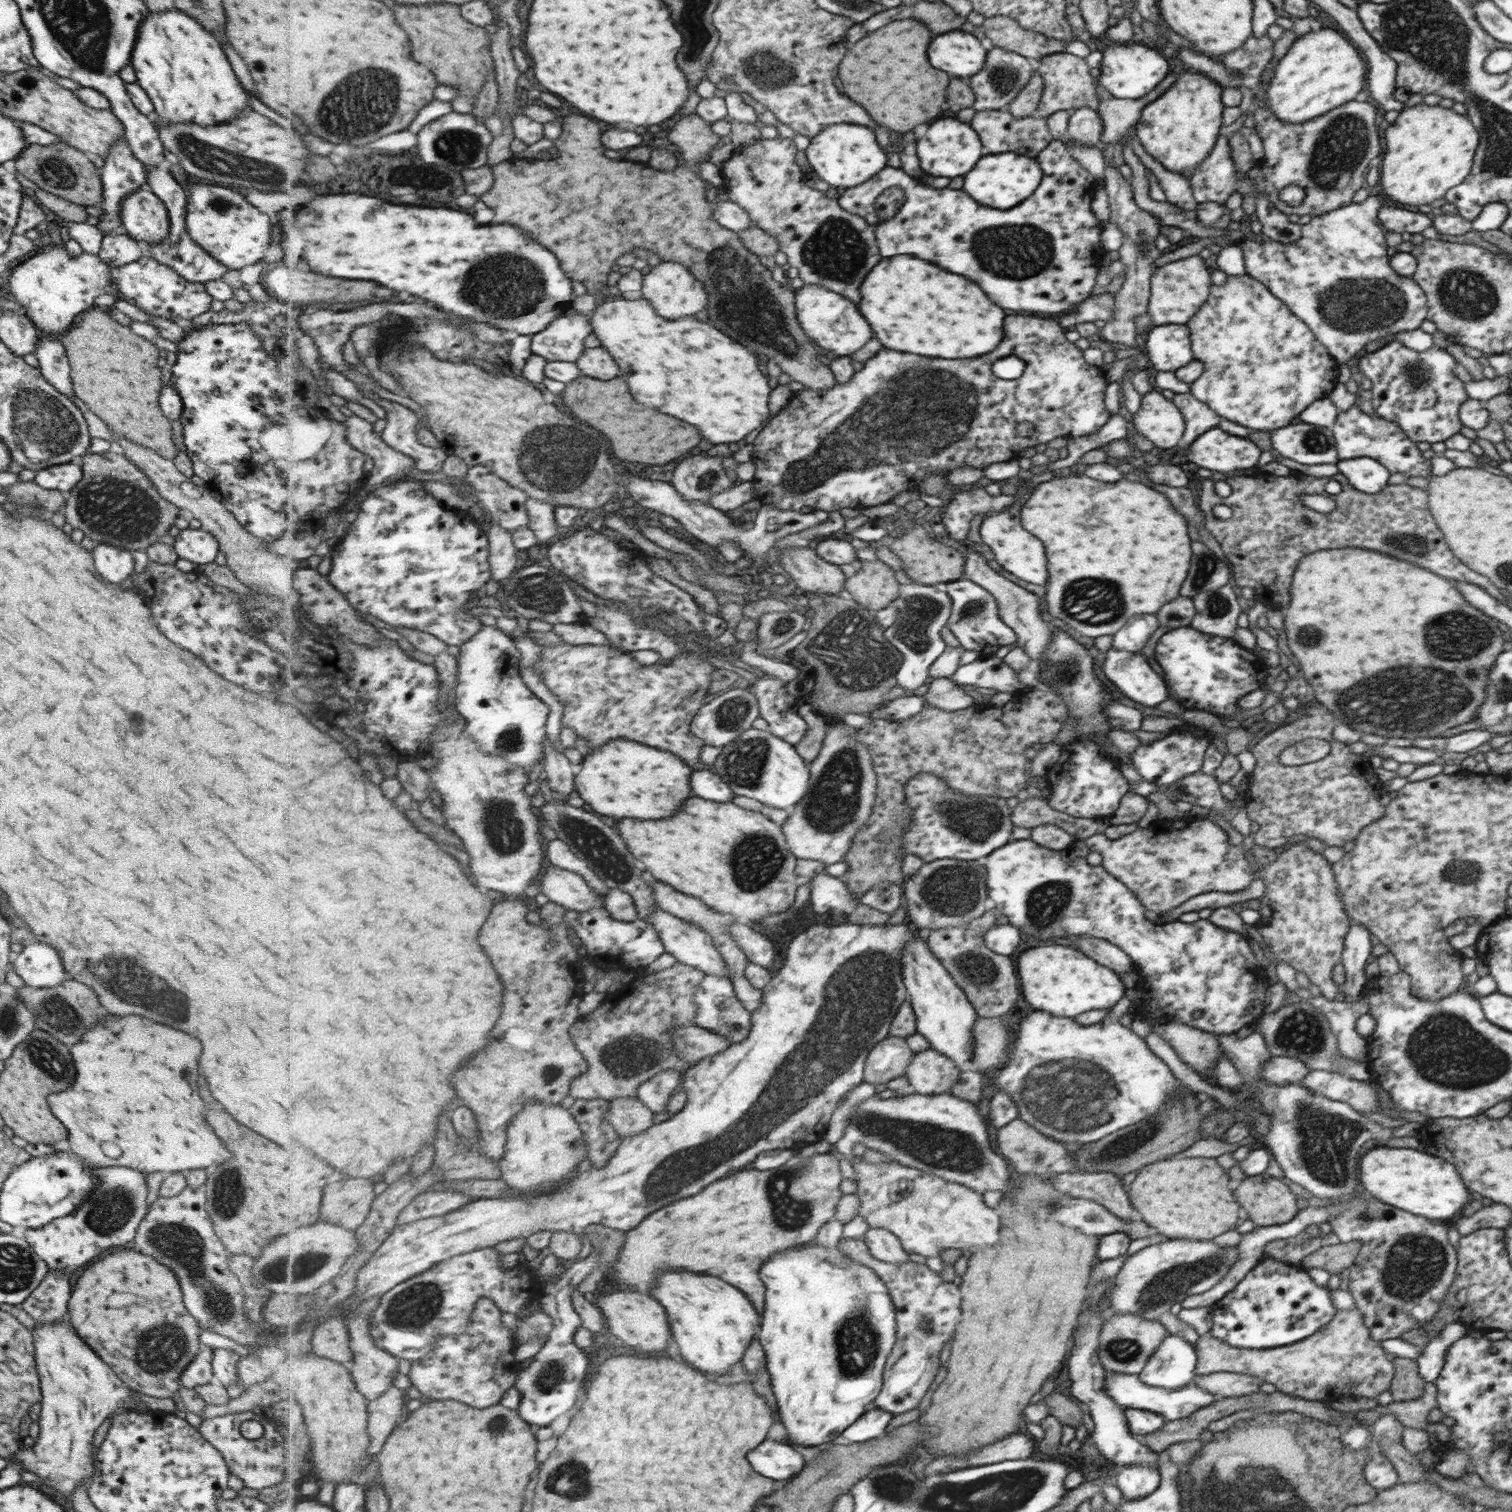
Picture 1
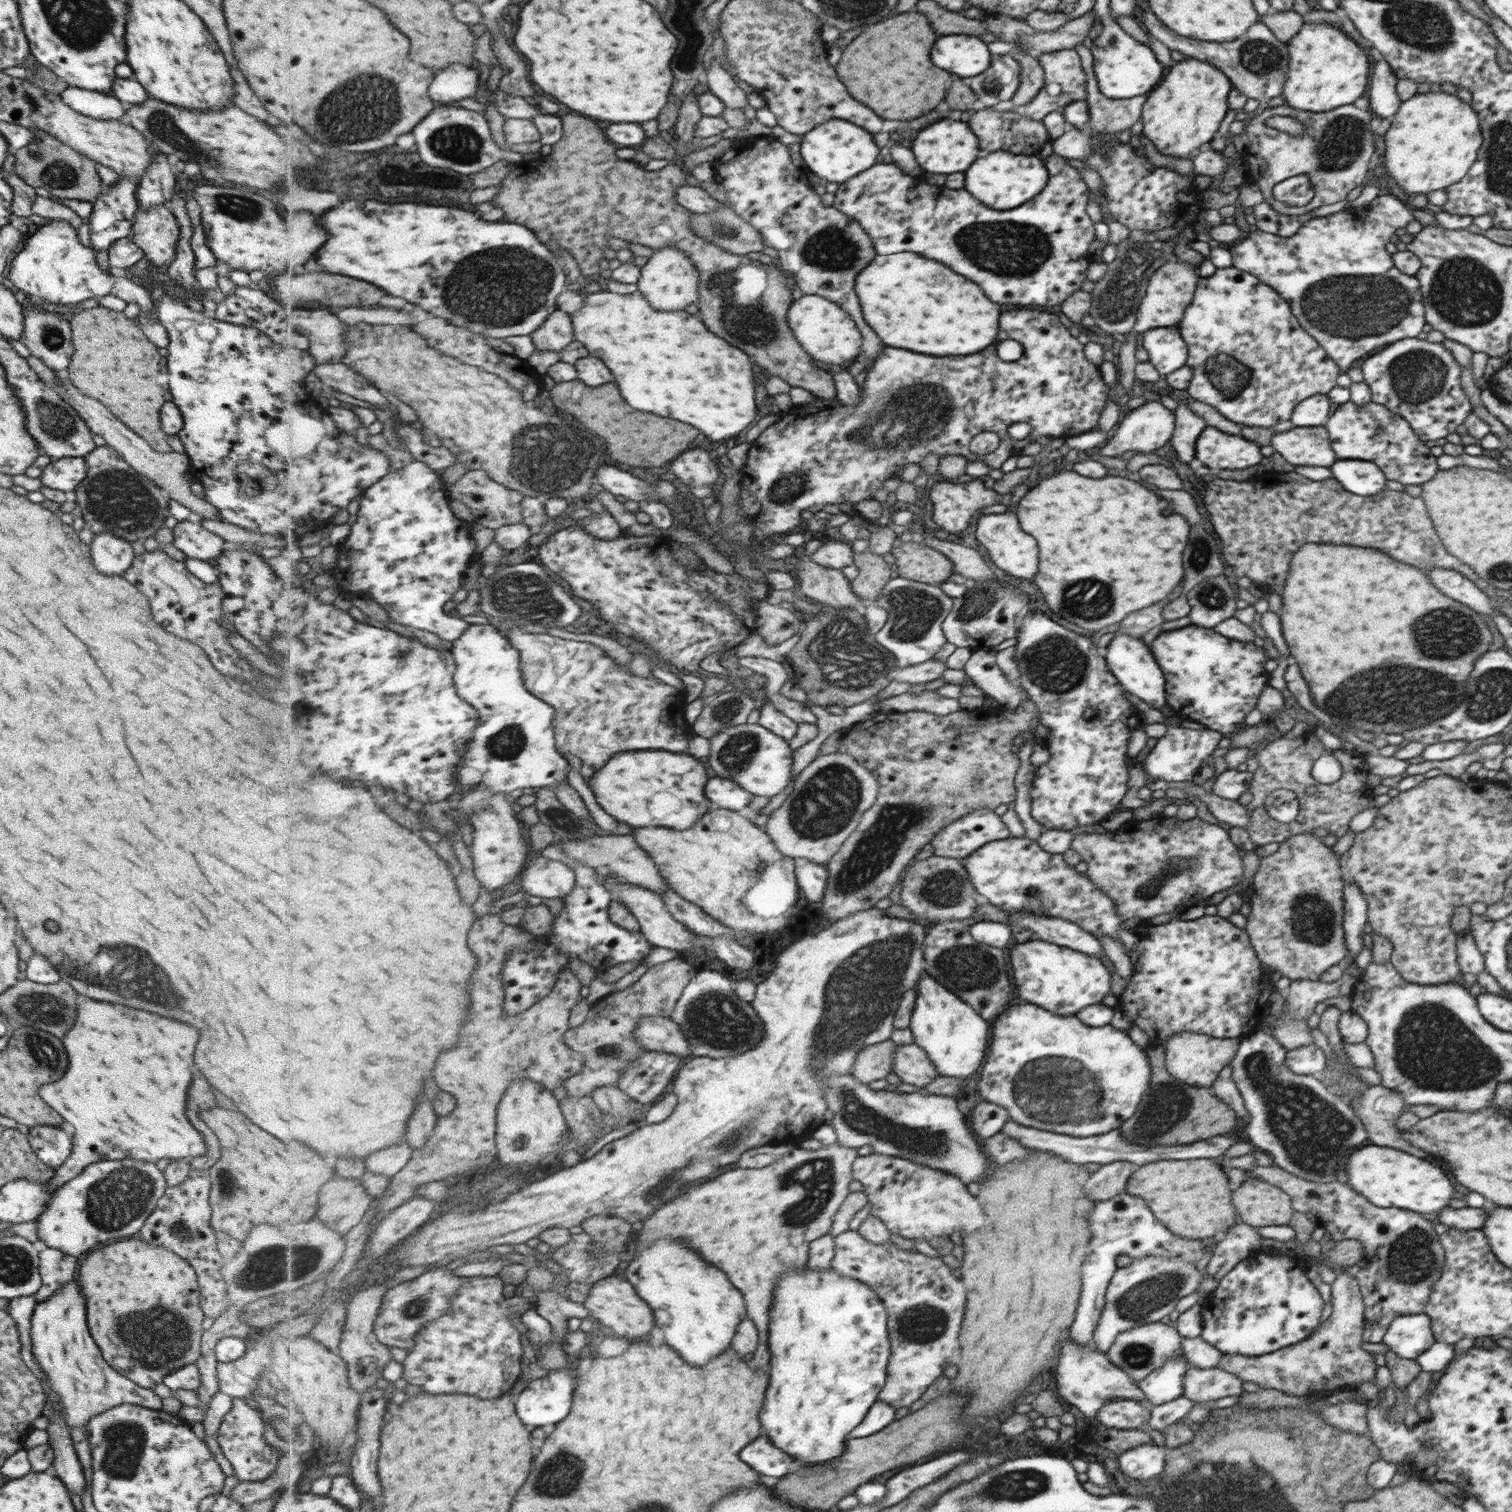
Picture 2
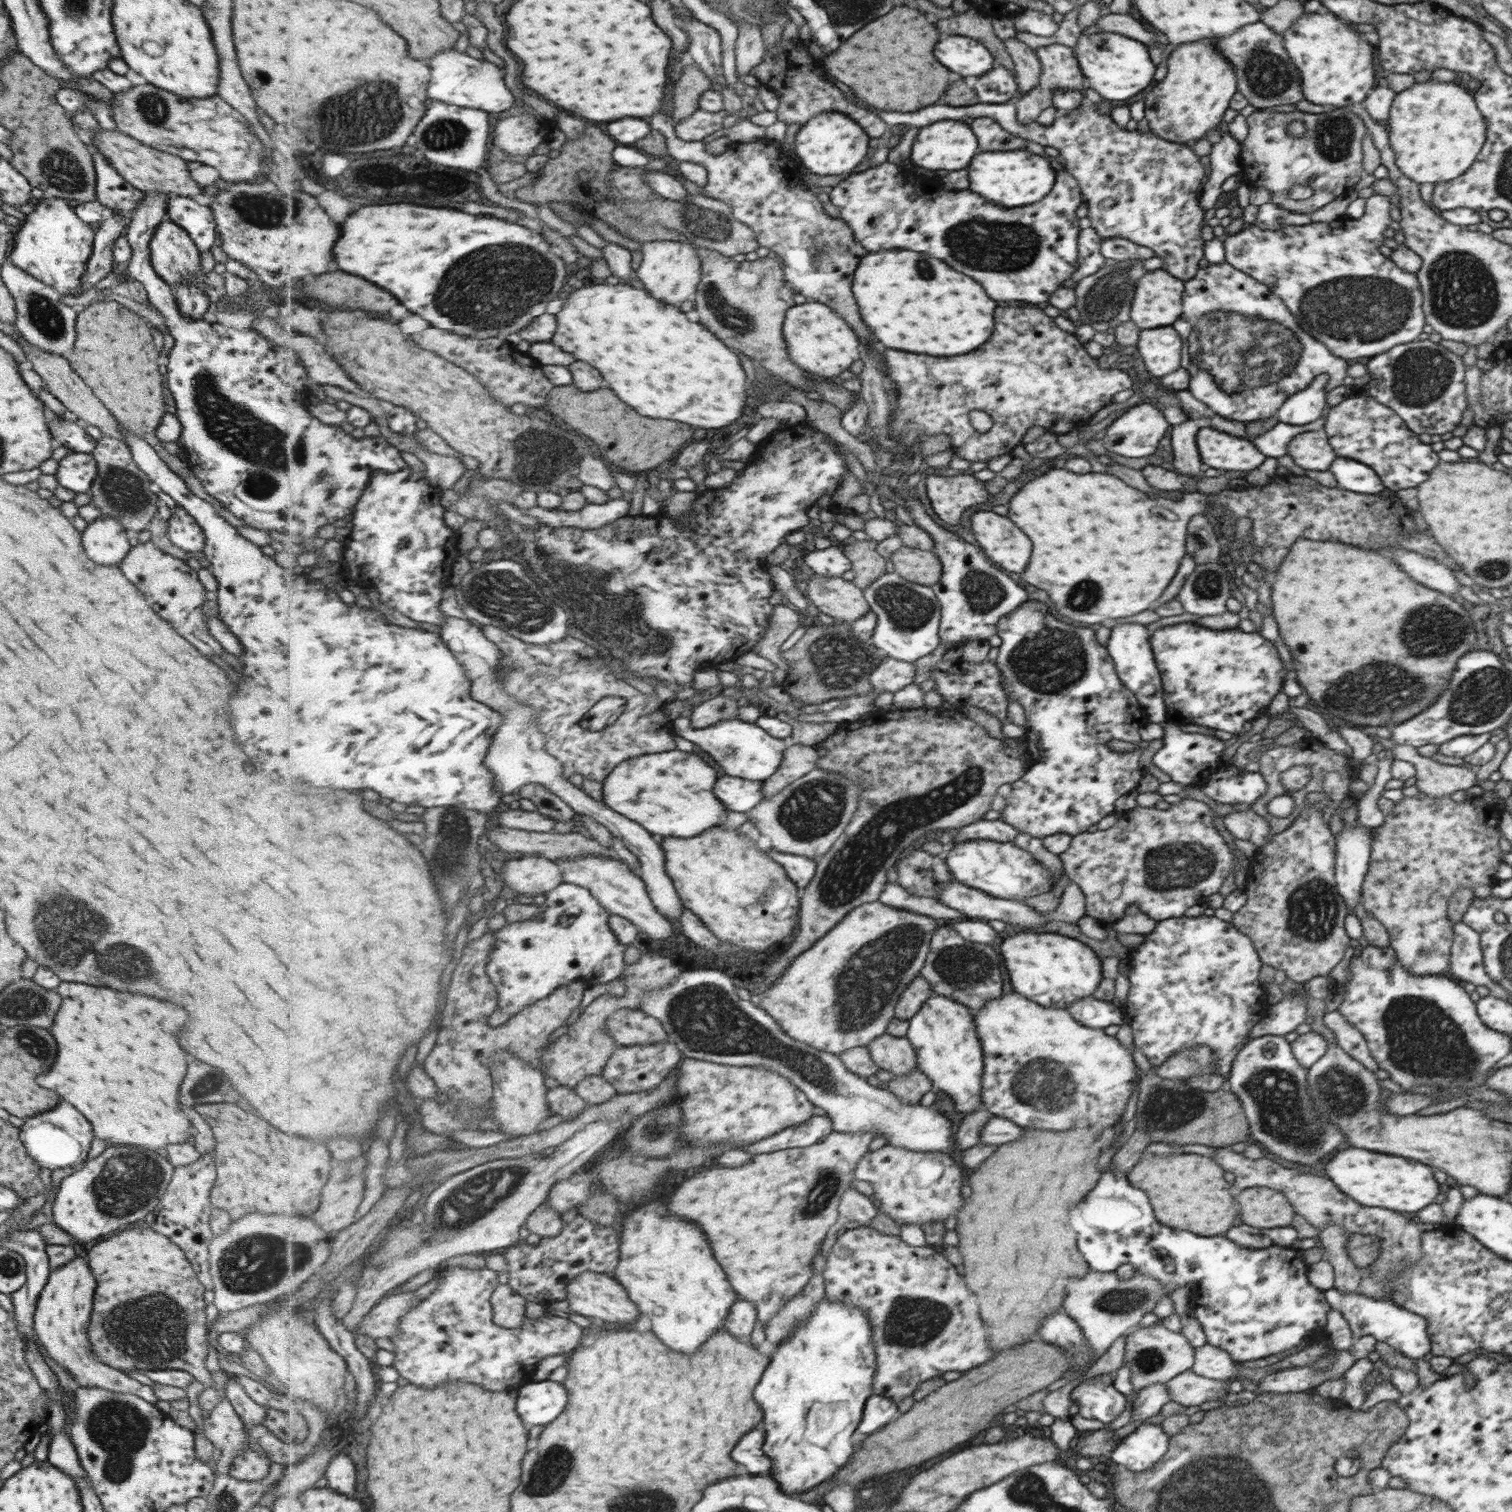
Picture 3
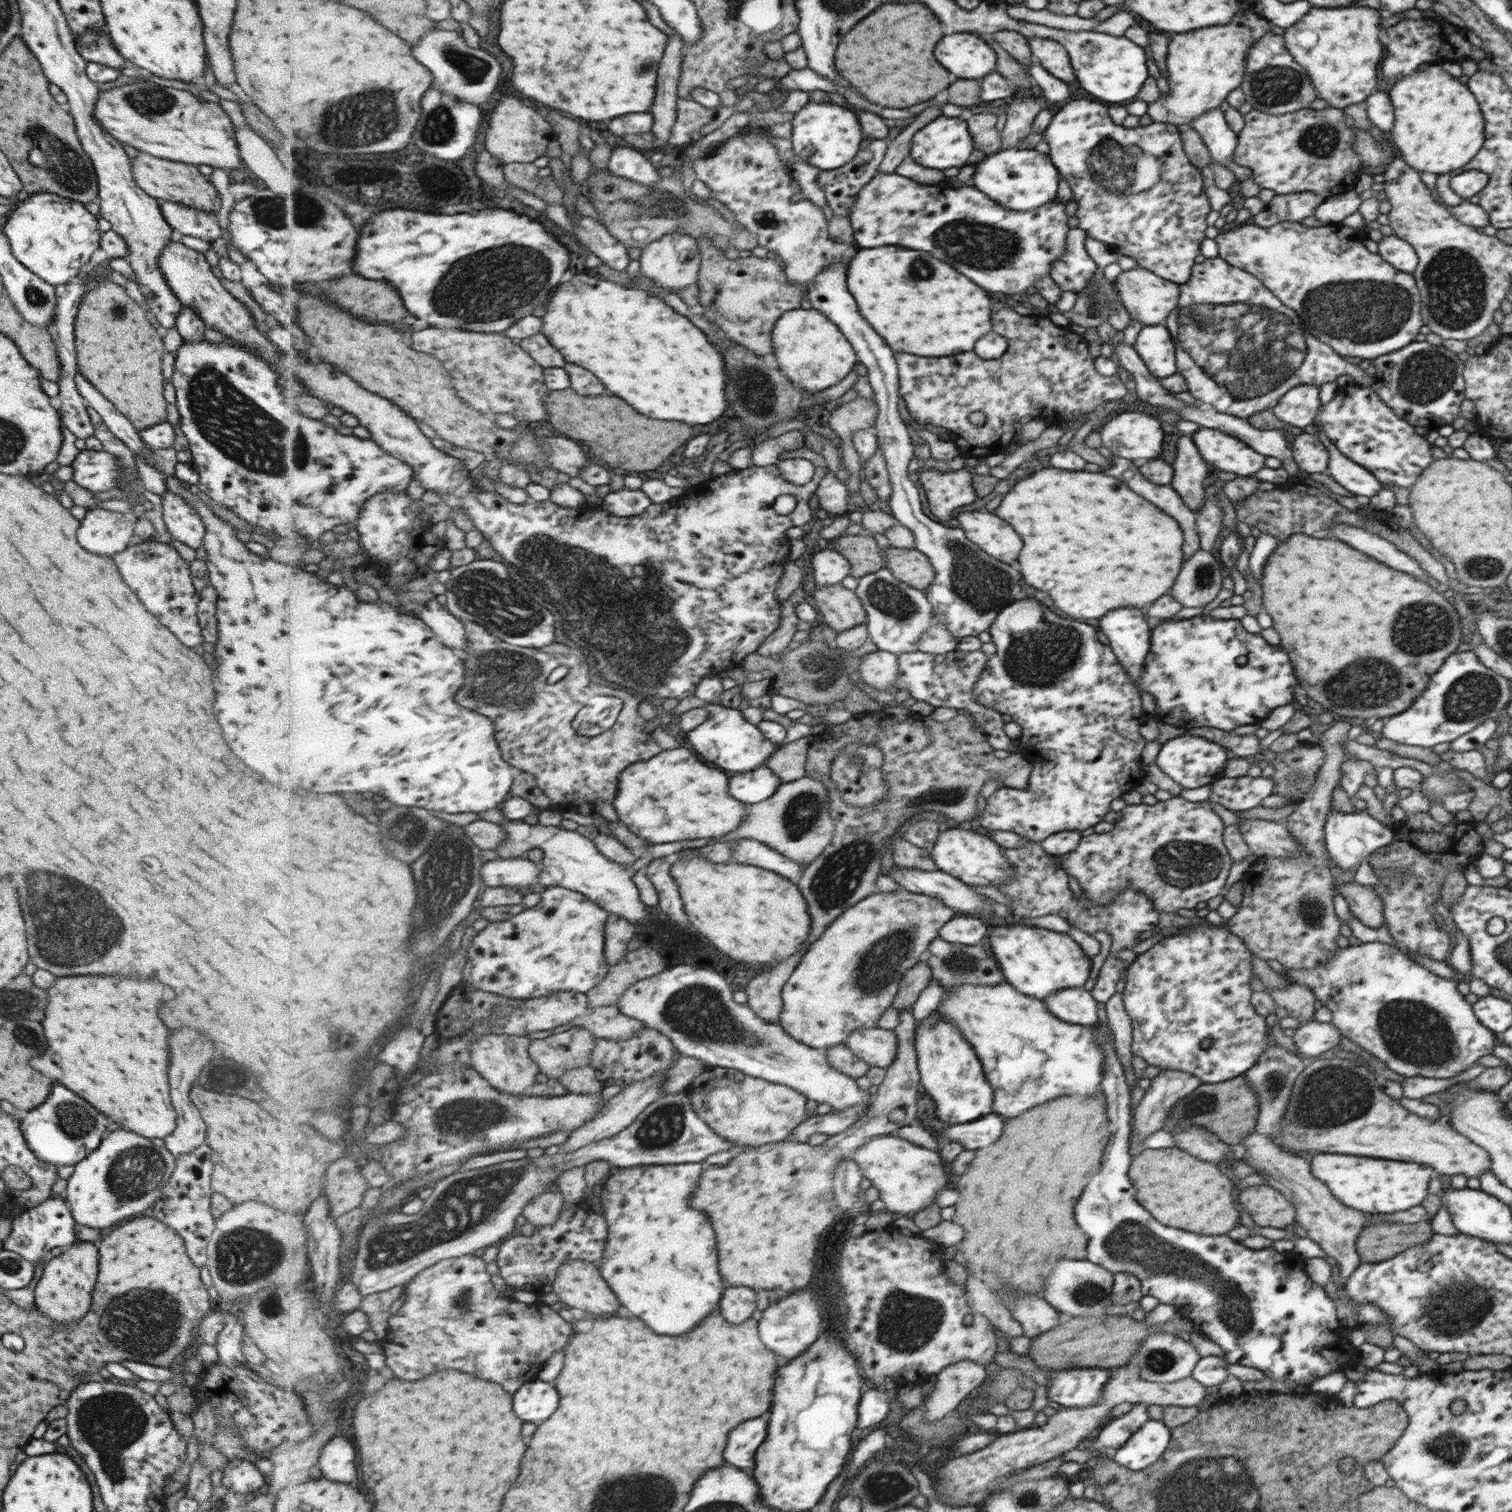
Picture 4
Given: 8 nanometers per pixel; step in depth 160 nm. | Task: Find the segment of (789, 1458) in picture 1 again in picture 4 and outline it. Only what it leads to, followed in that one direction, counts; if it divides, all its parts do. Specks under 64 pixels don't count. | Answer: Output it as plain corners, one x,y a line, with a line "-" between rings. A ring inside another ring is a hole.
765,1414
747,1420
733,1434
729,1434
729,1448
725,1450
725,1460
742,1471
752,1472
756,1467
757,1450
767,1438
769,1418

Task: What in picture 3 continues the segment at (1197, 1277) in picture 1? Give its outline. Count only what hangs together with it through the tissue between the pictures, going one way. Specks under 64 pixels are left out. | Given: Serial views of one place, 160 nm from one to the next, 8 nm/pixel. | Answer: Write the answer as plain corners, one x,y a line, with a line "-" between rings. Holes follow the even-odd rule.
1093,1271
1069,1279
1061,1310
1077,1323
1093,1354
1099,1356
1115,1338
1137,1328
1141,1316
1145,1312
1152,1312
1157,1300
1165,1296
1169,1296
1168,1290
1152,1276
1135,1272
1131,1278
1123,1280
1115,1272

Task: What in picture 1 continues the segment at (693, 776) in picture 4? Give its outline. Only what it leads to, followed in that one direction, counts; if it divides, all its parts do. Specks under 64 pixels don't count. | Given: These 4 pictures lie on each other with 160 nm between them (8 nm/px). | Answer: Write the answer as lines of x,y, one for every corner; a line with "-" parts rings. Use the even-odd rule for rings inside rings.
613,740
613,744
606,742
605,748
594,748
591,753
584,754
574,779
576,792
597,814
601,812
601,814
613,816
613,818
661,820
661,818
671,818
689,800
689,796
691,796
691,774
693,774
693,768
687,766
679,756
673,756
671,752
649,748
649,746
631,742
631,740

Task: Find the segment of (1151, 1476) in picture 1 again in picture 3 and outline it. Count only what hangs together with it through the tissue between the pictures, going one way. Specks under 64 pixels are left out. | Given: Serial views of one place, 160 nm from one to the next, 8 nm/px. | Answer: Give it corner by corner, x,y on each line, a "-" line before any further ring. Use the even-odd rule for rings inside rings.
1141,1423
1123,1437
1109,1453
1110,1459
1131,1472
1151,1468
1168,1448
1168,1436
1161,1425

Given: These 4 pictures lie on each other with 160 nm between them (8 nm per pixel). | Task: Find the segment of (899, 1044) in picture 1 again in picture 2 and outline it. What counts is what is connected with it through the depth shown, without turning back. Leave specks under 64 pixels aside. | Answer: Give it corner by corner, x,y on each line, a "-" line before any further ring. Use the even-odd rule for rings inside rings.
892,1040
867,1046
859,1052
854,1064
854,1076
864,1083
887,1078
893,1070
897,1044

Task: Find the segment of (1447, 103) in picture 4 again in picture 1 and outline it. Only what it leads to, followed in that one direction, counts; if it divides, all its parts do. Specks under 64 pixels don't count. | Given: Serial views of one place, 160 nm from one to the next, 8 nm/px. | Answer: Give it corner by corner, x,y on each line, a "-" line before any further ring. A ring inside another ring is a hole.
1423,103
1402,108
1397,120
1384,130
1385,152
1379,168
1379,184
1391,200
1419,206
1443,197
1453,187
1459,186
1469,174
1471,156
1478,145
1476,128
1467,116
1461,116
1449,108
1426,106

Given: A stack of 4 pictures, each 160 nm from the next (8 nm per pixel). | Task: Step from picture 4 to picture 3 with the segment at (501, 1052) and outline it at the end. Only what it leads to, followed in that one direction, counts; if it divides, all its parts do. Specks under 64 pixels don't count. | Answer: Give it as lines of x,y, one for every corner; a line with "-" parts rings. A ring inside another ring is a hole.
497,1051
492,1058
494,1059
490,1068
494,1082
493,1118
499,1124
499,1130
511,1133
517,1138
539,1132
535,1131
537,1126
554,1113
546,1097
549,1090
545,1084
547,1075
511,1051

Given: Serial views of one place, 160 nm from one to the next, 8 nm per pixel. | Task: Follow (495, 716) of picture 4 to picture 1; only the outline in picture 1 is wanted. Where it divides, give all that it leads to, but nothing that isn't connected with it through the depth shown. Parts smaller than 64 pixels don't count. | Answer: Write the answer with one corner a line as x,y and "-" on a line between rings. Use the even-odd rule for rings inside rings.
543,642
542,649
541,660
536,664
536,670
544,678
544,683
551,692
556,694
565,706
563,725
573,728
580,738
586,739
586,754
591,753
594,748
605,746
609,740
627,738
661,750
669,750
681,756
687,764
695,766
699,762
701,756
699,748
703,748
706,742
692,731
692,722
705,706
703,700
707,698
711,688
711,674
717,669
704,659
705,654
709,652
680,653
669,663
660,658
655,664
644,666
633,656
609,645
574,645
565,642
552,645

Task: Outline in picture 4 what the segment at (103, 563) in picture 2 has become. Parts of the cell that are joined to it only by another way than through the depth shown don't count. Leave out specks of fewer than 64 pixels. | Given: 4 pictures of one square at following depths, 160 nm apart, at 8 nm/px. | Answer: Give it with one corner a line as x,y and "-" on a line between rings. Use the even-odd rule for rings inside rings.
87,509
78,522
77,542
91,554
110,559
129,544
134,520
128,515
105,510

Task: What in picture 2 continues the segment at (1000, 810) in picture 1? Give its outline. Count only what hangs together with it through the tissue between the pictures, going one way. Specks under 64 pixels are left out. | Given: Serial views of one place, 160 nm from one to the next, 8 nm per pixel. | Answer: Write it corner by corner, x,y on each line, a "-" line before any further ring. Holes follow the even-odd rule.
980,808
949,823
930,844
937,856
961,860
984,844
1009,838
999,816

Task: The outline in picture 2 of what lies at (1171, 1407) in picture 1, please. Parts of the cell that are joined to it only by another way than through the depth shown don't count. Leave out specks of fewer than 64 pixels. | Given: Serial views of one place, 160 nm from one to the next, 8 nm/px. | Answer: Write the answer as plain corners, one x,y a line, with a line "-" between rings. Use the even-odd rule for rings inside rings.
1068,1332
1067,1338
1063,1339
1058,1346
1055,1385
1056,1395
1077,1408
1085,1417
1095,1417
1100,1408
1107,1404
1107,1400
1133,1400
1149,1406
1135,1380
1131,1380
1126,1372
1115,1366
1104,1352
1072,1341
1068,1337

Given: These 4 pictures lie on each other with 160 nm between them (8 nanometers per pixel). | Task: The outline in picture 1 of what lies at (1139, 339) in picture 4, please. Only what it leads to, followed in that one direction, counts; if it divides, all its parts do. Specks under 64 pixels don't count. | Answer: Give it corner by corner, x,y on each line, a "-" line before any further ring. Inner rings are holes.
1185,325
1154,326
1147,332
1144,345
1157,371
1175,372
1192,362
1191,333

